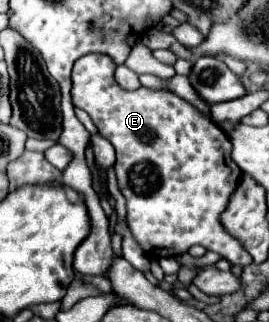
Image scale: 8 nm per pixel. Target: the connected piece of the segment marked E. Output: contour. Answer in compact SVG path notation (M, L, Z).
M86 54L78 58L72 68L72 102L88 112L98 128L98 134L110 140L116 150L114 174L118 188L128 202L128 226L134 240L152 258L180 256L190 246L200 244L206 250L220 254L234 266L252 264L252 256L220 224L220 212L226 208L228 198L243 174L232 160L232 144L226 132L196 106L168 90L138 88L128 92L120 88L114 80L114 68L116 64L106 54Z

